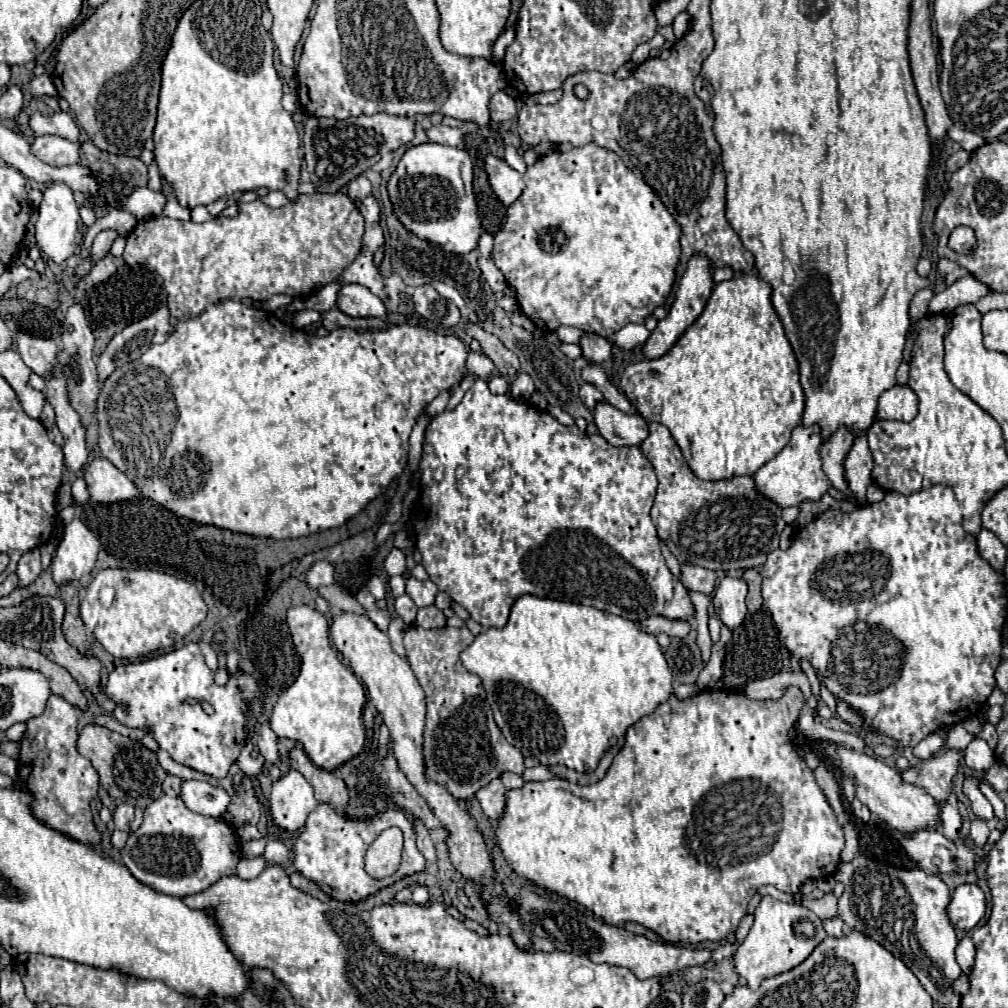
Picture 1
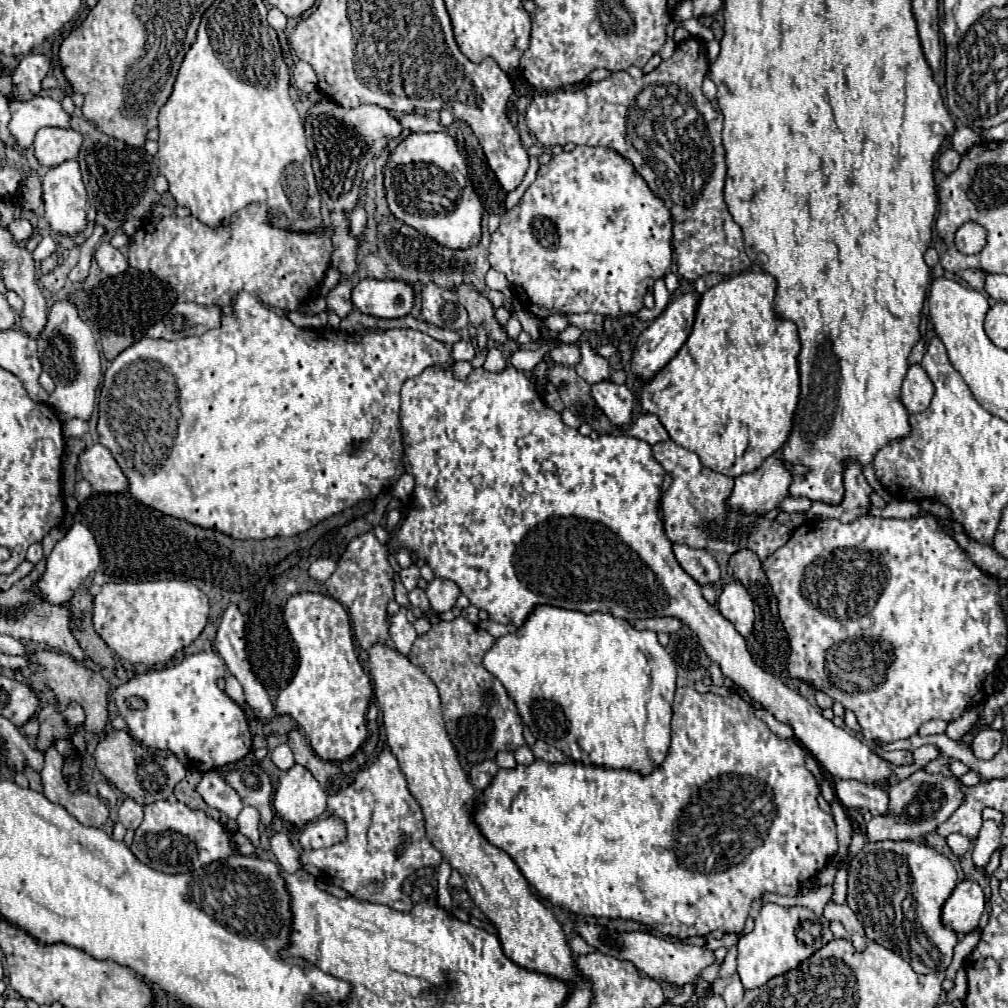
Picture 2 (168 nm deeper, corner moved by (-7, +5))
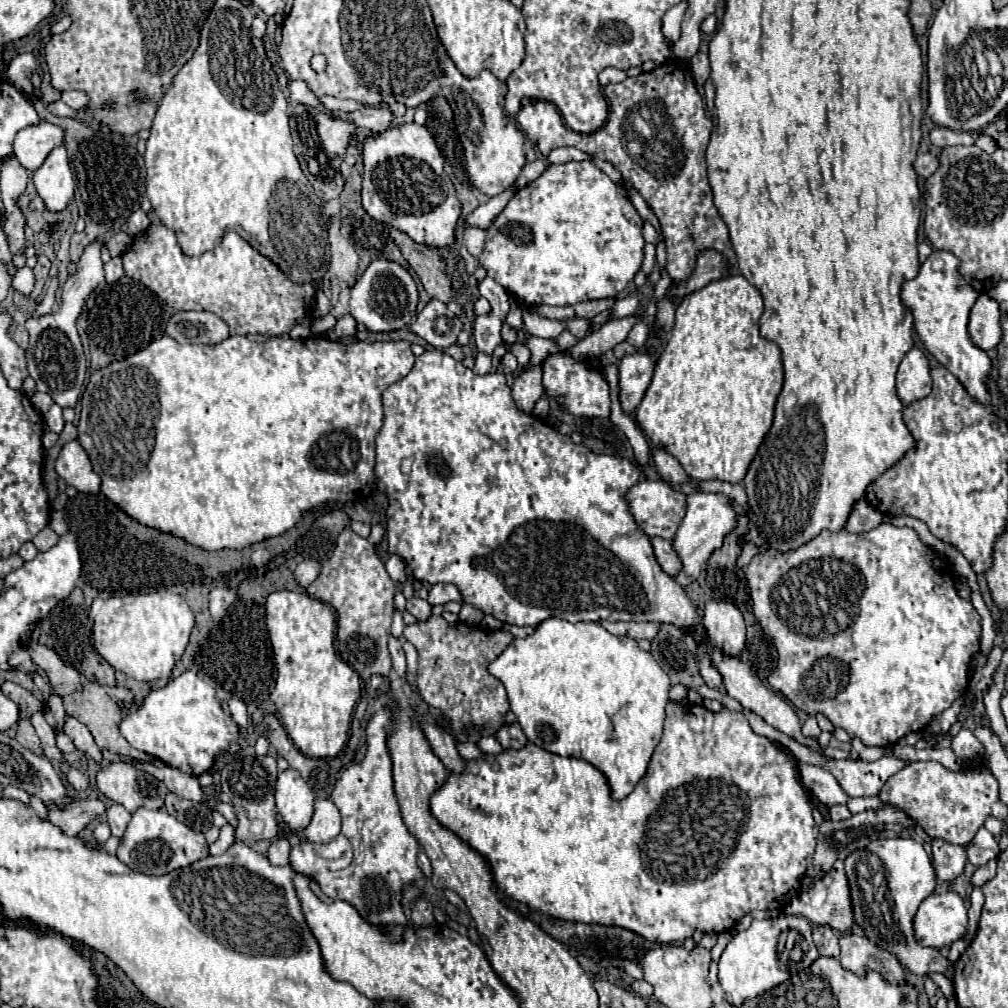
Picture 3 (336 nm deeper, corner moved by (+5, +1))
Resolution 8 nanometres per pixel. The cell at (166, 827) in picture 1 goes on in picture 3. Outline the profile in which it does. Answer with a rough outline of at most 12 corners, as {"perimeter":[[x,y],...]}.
{"perimeter":[[139,808],[117,858],[161,876],[207,854],[167,810]]}

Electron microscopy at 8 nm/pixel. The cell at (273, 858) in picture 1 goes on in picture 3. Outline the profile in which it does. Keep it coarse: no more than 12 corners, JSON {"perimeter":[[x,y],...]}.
{"perimeter":[[315,800],[315,814],[299,840],[329,844],[341,832],[331,800]]}

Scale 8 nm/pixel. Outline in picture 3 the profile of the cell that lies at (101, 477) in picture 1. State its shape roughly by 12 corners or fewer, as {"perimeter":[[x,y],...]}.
{"perimeter":[[77,440],[61,448],[55,470],[79,492],[97,494],[101,478]]}

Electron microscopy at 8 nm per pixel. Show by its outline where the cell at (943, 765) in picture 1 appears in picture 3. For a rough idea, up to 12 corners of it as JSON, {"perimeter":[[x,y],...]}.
{"perimeter":[[883,804],[845,822],[825,820],[809,874],[823,876],[835,860],[879,838],[899,838],[915,820]]}

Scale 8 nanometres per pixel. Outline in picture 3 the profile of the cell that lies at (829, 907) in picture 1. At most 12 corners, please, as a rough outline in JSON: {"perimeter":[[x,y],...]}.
{"perimeter":[[861,934],[841,936],[843,968],[907,982],[903,966]]}

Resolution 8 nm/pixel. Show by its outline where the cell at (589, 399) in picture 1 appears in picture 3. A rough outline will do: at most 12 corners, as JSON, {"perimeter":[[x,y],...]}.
{"perimeter":[[575,318],[561,322],[571,334],[583,338],[589,330],[589,320]]}

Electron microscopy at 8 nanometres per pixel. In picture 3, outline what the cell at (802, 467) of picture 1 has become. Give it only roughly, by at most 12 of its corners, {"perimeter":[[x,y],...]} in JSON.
{"perimeter":[[687,496],[673,538],[683,560],[675,576],[693,584],[737,526],[733,498]]}

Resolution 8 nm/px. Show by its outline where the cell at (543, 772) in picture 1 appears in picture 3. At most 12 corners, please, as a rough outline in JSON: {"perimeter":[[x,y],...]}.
{"perimeter":[[493,736],[477,742],[485,754],[501,754],[501,746]]}

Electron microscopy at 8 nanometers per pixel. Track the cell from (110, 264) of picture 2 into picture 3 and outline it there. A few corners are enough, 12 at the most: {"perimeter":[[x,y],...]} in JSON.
{"perimeter":[[111,258],[105,264],[107,282],[123,276],[121,258]]}

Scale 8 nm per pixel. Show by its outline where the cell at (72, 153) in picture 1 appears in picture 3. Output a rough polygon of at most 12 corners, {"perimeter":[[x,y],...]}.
{"perimeter":[[49,122],[23,128],[15,138],[15,158],[35,172],[63,130]]}

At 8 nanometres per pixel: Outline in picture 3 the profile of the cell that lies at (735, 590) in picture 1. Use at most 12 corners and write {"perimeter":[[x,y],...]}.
{"perimeter":[[707,602],[703,626],[715,648],[739,656],[745,620],[731,602]]}

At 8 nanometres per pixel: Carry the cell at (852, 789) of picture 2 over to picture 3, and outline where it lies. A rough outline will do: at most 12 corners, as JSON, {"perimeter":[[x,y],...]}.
{"perimeter":[[799,764],[801,782],[827,808],[849,794],[821,766]]}

